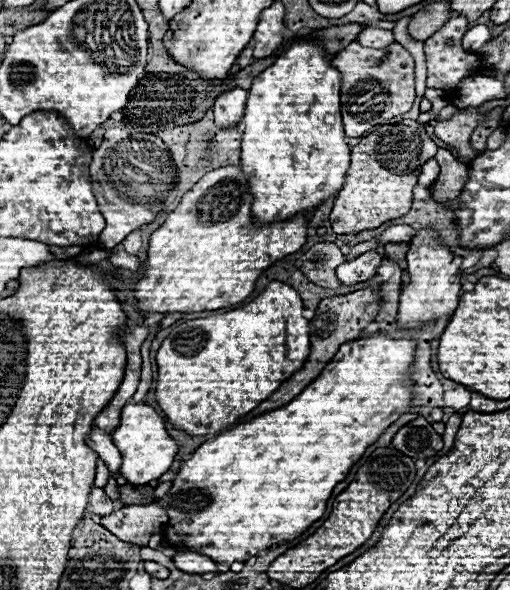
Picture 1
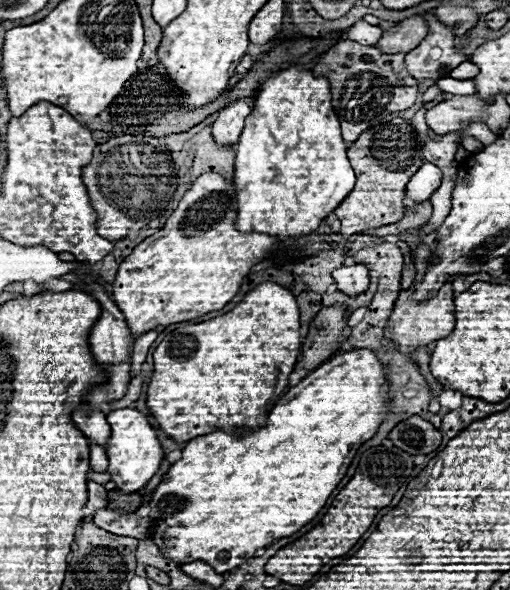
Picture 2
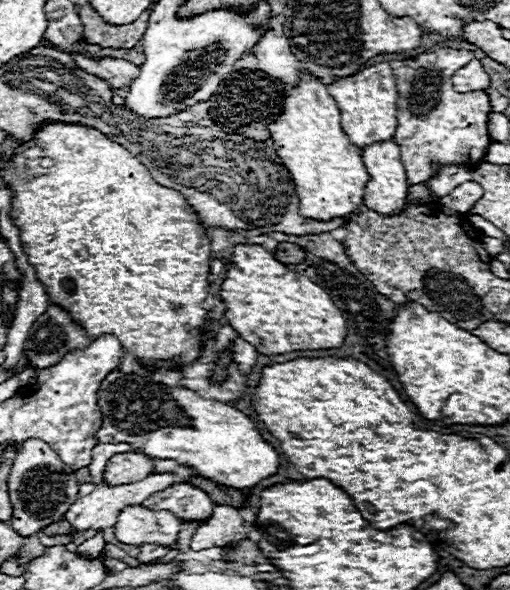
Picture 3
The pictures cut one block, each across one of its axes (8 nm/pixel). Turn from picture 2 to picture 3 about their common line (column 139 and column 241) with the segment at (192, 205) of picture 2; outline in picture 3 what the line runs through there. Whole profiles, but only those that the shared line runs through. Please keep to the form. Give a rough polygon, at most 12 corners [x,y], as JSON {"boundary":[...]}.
{"boundary":[[238,244],[226,318],[264,356],[340,348],[342,310],[258,244]]}

